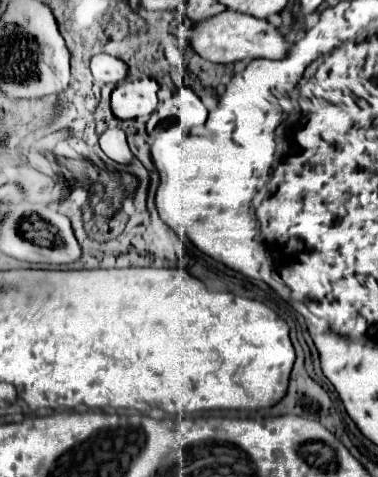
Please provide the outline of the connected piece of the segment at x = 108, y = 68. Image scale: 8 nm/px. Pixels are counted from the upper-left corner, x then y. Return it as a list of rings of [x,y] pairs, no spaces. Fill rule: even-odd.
[[[97,54],[91,60],[91,72],[93,72],[93,78],[101,84],[107,84],[107,82],[119,84],[129,76],[129,66],[115,56]]]

